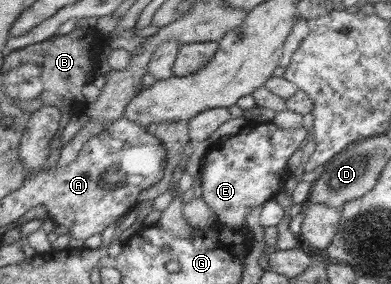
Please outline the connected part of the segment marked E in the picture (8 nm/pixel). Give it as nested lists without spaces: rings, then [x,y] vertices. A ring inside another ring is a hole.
[[[248,122],[236,134],[230,135],[230,138],[219,149],[212,149],[210,152],[207,152],[200,174],[201,198],[217,216],[217,223],[226,227],[240,227],[244,223],[244,217],[248,215],[251,209],[274,197],[278,189],[283,187],[284,179],[289,174],[285,166],[288,157],[301,147],[300,141],[309,138],[309,136],[310,131],[306,130],[303,126],[288,133],[272,124],[272,122],[262,124]]]

